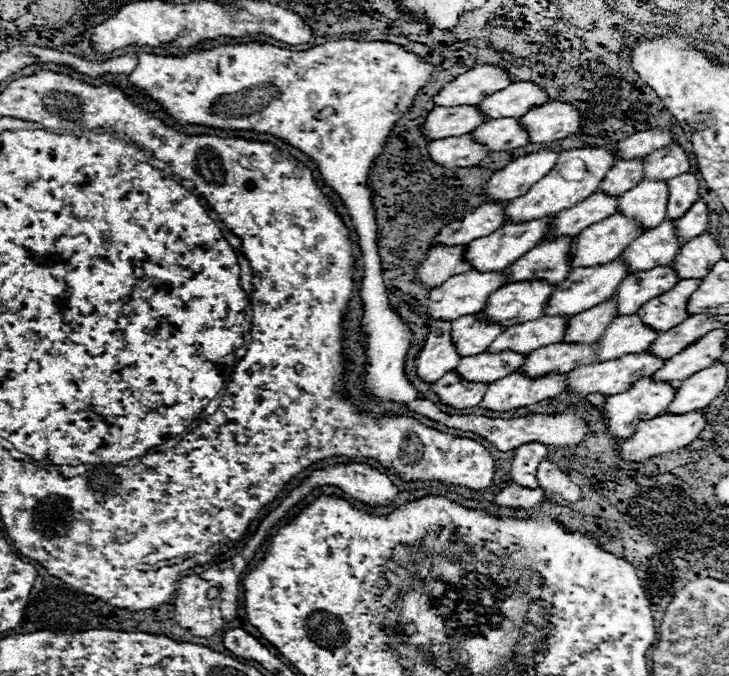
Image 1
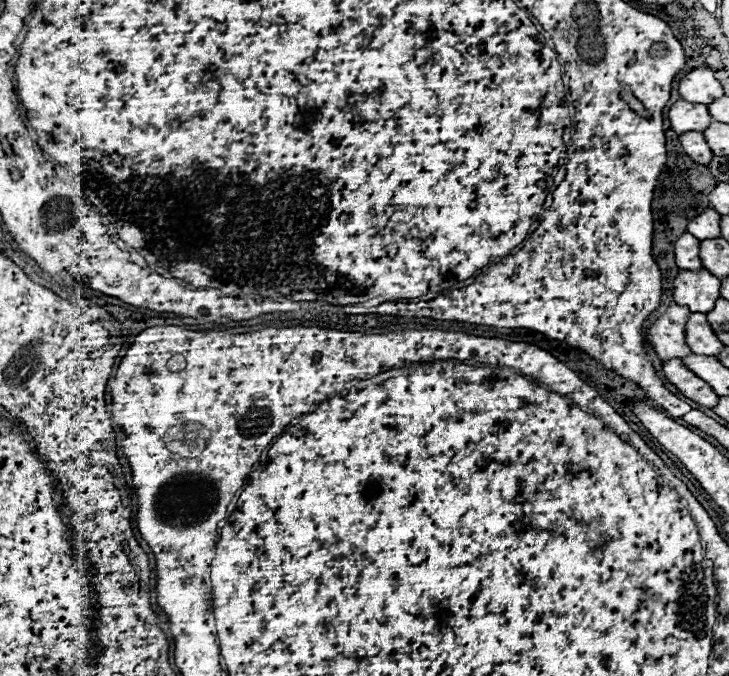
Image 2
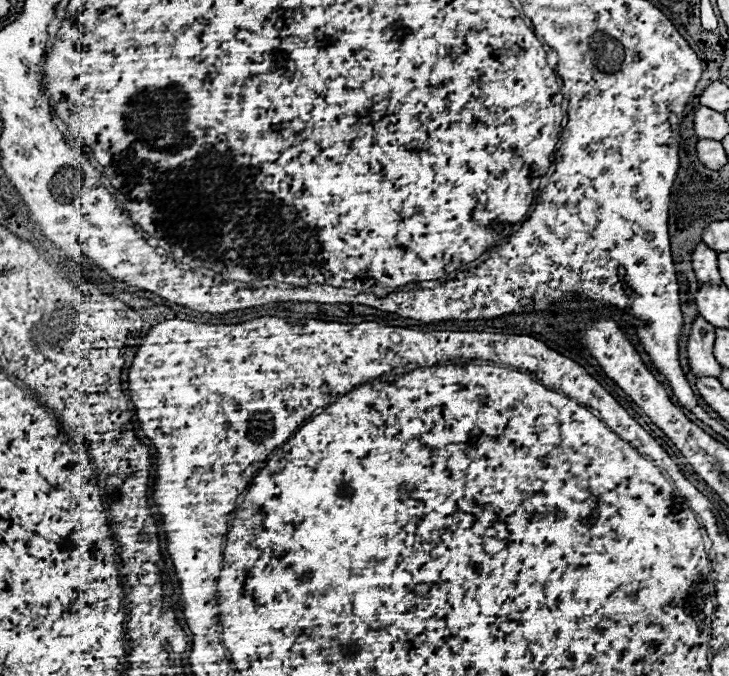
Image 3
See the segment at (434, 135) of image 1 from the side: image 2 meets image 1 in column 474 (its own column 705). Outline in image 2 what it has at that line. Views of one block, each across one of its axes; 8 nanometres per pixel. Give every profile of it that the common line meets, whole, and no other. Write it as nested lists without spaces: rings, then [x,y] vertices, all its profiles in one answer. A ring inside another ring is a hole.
[[[678,100],[670,106],[668,120],[676,134],[684,134],[690,130],[704,132],[712,122],[704,104],[694,104],[694,102],[686,102],[686,100]]]

